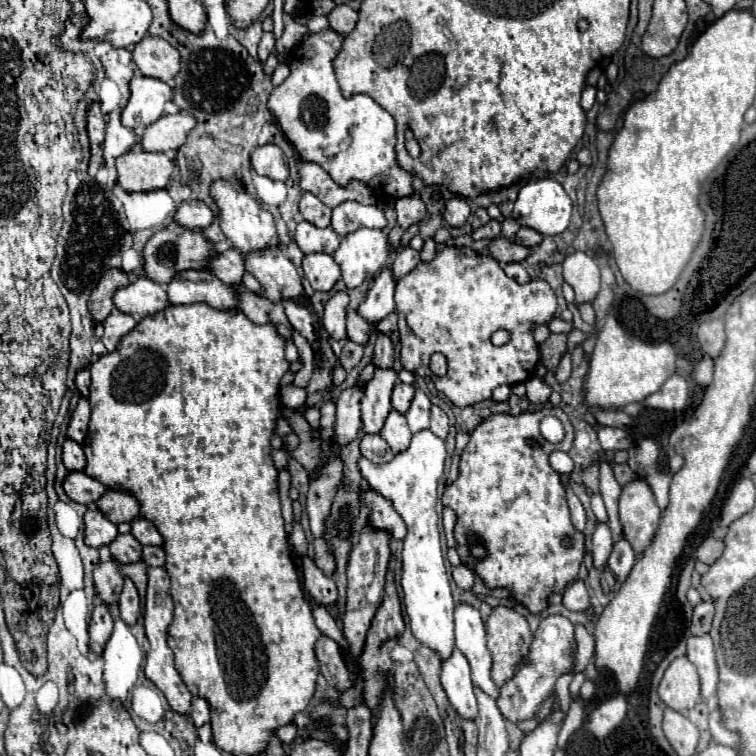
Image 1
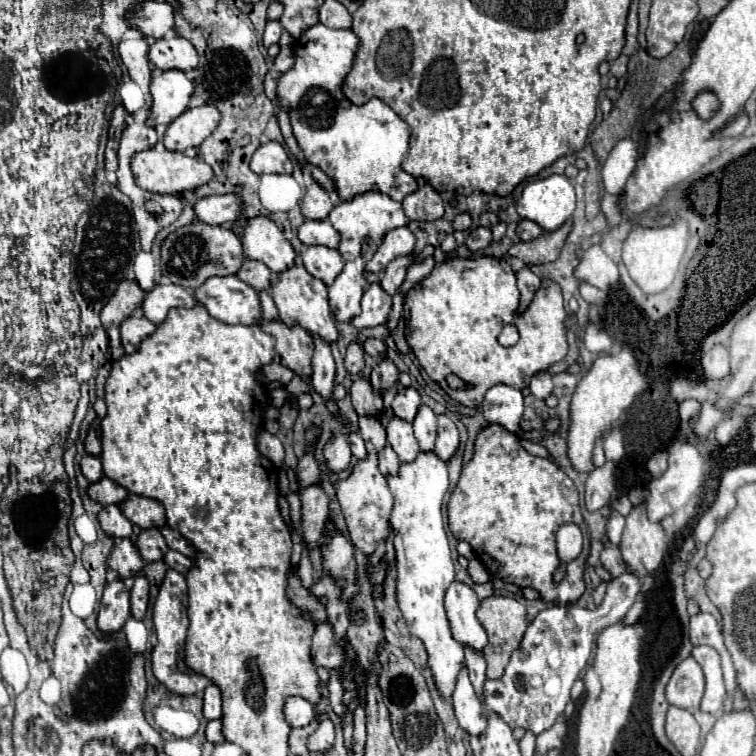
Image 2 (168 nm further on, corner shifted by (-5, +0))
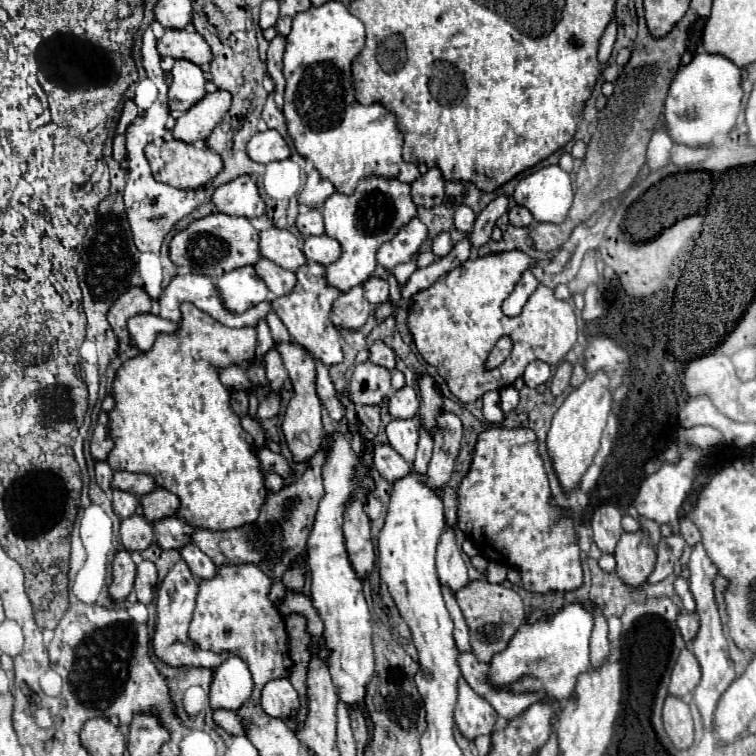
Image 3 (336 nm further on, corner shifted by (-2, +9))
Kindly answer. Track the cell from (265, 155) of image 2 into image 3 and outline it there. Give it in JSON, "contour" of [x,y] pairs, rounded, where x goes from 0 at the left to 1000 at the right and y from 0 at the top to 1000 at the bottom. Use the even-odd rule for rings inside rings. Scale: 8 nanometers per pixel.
{"contour":[[[353,172],[353,175],[340,175],[329,185],[327,204],[337,214],[356,217],[361,212],[382,209],[382,193],[380,193],[380,188],[374,185],[374,180],[366,172]]]}

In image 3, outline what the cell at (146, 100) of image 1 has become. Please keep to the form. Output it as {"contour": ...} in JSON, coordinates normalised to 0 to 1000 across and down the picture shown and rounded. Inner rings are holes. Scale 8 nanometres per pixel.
{"contour":[[[234,79],[226,93],[226,114],[224,114],[224,143],[226,146],[250,146],[255,138],[261,138],[274,122],[271,111],[274,103],[269,93],[250,82],[250,79]]]}

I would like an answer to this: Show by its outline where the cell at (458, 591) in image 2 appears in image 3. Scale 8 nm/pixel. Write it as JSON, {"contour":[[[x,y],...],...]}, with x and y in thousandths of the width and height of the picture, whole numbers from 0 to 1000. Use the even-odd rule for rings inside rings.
{"contour":[[[589,693],[589,706],[583,706],[583,717],[578,722],[578,759],[583,772],[591,772],[599,783],[620,770],[610,725],[604,722],[602,704],[594,693]]]}

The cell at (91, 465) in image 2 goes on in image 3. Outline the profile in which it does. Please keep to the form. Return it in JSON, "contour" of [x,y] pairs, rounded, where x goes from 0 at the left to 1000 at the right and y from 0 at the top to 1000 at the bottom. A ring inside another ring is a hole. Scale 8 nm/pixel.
{"contour":[[[126,611],[126,635],[136,646],[136,651],[147,648],[147,635],[149,635],[149,622],[144,619],[142,611]]]}

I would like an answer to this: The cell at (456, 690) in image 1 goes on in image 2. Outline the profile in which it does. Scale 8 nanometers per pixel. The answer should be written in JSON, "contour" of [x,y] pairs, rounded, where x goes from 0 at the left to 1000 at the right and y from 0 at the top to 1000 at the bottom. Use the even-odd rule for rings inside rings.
{"contour":[[[611,882],[603,896],[598,930],[611,964],[616,964],[622,972],[638,972],[643,967],[643,940],[638,940],[638,933],[622,906],[616,882]]]}

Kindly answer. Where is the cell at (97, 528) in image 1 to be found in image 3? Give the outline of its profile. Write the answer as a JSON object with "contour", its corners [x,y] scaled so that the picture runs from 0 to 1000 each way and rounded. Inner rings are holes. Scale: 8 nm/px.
{"contour":[[[149,648],[149,675],[160,683],[168,685],[173,680],[179,680],[179,672],[184,667],[184,659],[173,651],[163,651],[163,648]]]}

